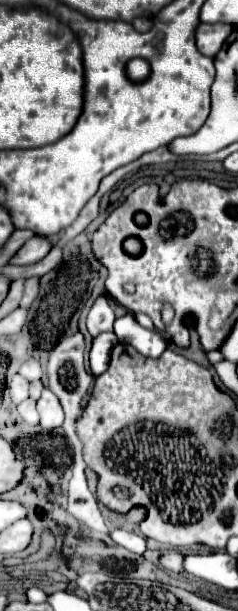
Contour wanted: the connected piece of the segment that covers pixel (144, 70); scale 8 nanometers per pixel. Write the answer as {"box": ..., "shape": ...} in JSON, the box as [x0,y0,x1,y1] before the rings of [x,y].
{"box":[126,59,150,81],"shape":[[[132,59],[128,61],[126,65],[126,75],[132,79],[132,81],[146,81],[148,75],[150,75],[150,63],[146,59]]]}

